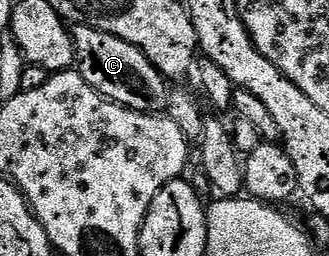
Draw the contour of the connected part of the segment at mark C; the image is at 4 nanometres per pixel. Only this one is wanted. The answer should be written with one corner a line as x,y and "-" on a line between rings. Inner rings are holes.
87,24
73,25
72,35
76,70
104,99
142,113
160,114
169,107
165,77
139,48

